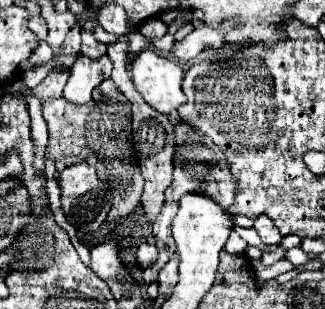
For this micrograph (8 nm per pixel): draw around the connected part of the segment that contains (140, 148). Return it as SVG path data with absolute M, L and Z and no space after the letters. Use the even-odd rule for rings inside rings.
M121 37L115 45L109 45L107 47L107 53L111 57L113 63L113 70L111 79L115 82L119 90L123 95L131 101L132 111L132 143L133 149L135 149L135 155L137 155L137 161L141 163L141 173L143 173L143 179L145 179L145 191L143 191L143 197L141 197L141 205L143 205L143 211L147 215L149 221L155 221L155 217L159 215L161 207L163 207L163 201L165 201L165 189L169 187L171 183L171 177L173 177L173 155L175 155L175 125L169 121L167 115L155 111L153 107L149 107L143 97L139 95L135 85L129 73L127 73L127 67L125 67L125 57L127 57L127 39Z

